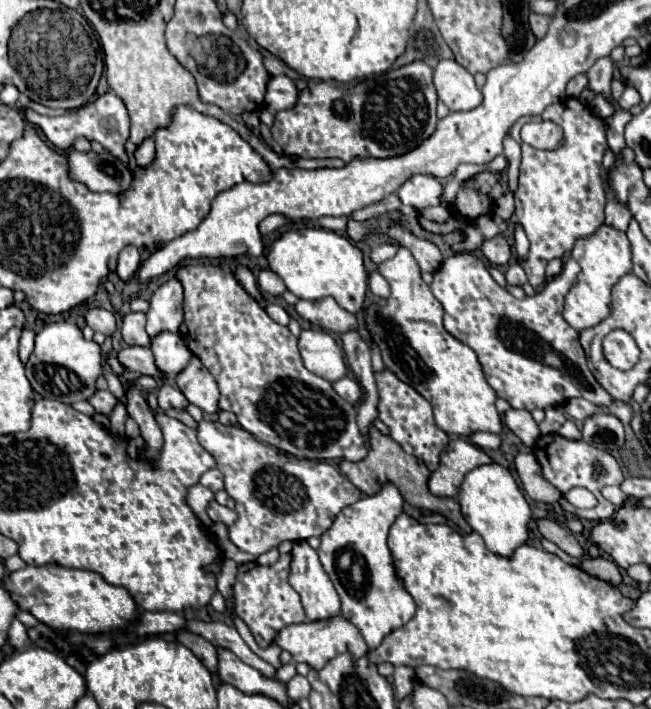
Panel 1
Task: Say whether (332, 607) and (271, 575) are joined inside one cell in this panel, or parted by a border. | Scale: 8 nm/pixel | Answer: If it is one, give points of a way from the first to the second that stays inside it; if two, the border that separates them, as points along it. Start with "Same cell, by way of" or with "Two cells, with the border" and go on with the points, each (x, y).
Two cells, with the border (291, 553), (292, 561), (289, 583), (300, 595), (307, 621)

